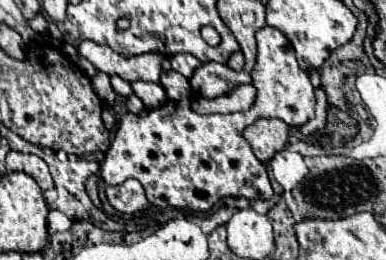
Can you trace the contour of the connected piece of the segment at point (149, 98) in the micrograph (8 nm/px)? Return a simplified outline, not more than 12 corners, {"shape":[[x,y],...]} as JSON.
{"shape":[[135,80],[133,92],[147,108],[163,104],[159,84]]}

